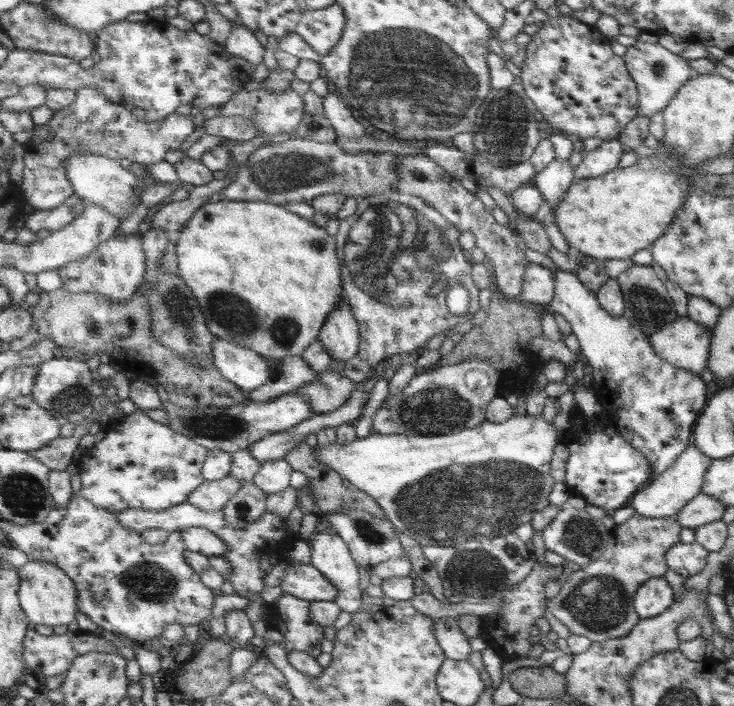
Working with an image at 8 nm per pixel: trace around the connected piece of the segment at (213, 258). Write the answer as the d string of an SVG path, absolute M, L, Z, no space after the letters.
M222 199L215 203L204 203L196 209L185 228L179 233L176 241L176 258L178 259L178 274L191 287L195 296L199 299L203 312L206 314L207 326L216 336L225 340L235 341L239 346L253 350L261 354L263 358L272 361L281 361L287 356L301 357L315 342L322 332L325 321L330 314L338 309L341 301L345 301L342 279L342 260L338 257L338 242L335 236L327 234L327 230L316 226L311 220L301 218L298 214L287 210L285 206L279 206L270 202L230 201Z

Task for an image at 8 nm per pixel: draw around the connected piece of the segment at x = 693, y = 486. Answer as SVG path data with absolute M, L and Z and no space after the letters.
M686 445L679 456L661 474L651 477L647 487L635 494L635 501L631 502L631 508L645 518L675 516L687 502L699 494L699 489L703 485L703 477L711 461L712 458L701 454L695 445Z

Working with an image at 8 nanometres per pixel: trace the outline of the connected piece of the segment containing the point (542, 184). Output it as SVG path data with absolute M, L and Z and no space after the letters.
M554 160L534 176L532 184L544 194L554 214L556 206L575 180L576 170L571 166L571 162Z

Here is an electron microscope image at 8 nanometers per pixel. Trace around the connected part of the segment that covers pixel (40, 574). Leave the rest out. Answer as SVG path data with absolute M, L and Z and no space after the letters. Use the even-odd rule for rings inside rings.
M28 560L18 571L22 580L19 596L31 624L45 624L56 631L74 627L78 611L78 588L74 580L51 561Z

